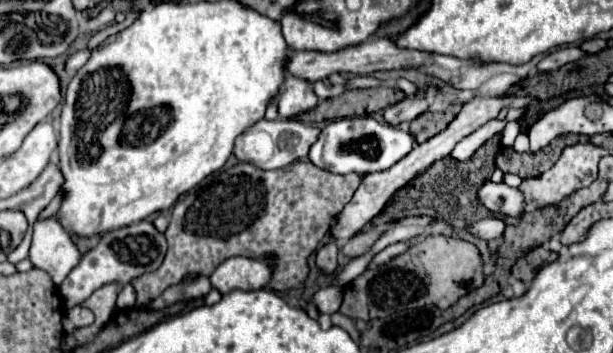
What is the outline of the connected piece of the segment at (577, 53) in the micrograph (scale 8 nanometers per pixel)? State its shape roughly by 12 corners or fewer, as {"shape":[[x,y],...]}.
{"shape":[[565,47],[547,53],[539,71],[555,71],[565,63],[587,57],[581,47]]}

